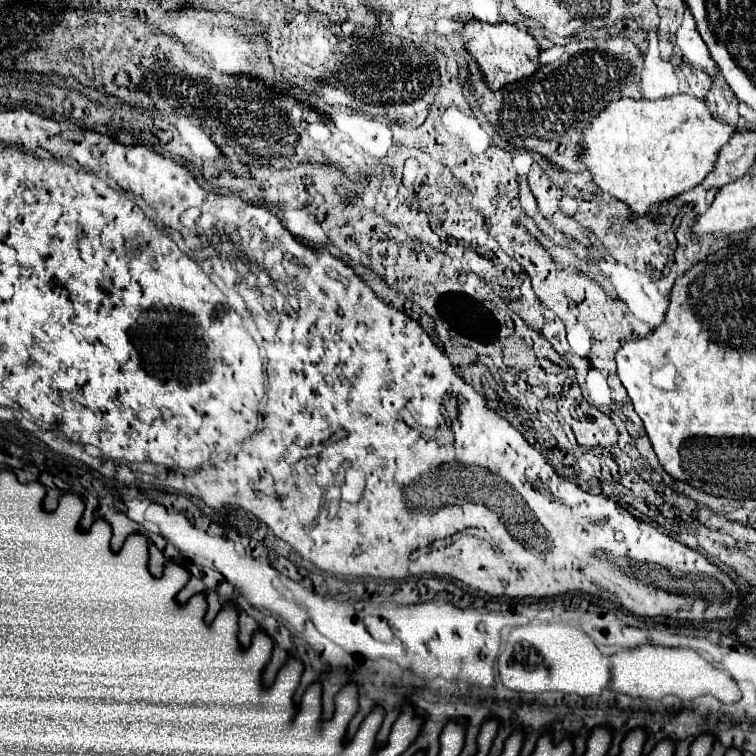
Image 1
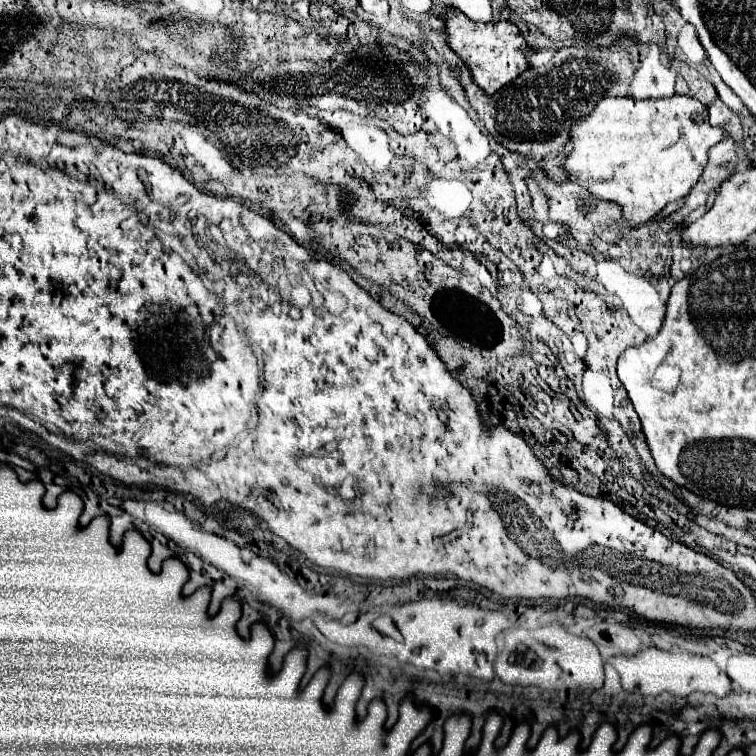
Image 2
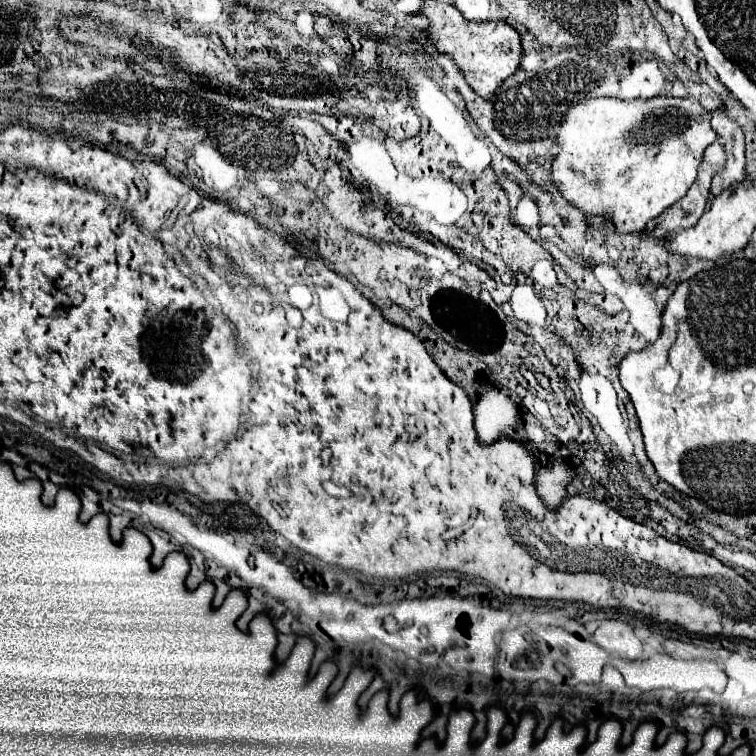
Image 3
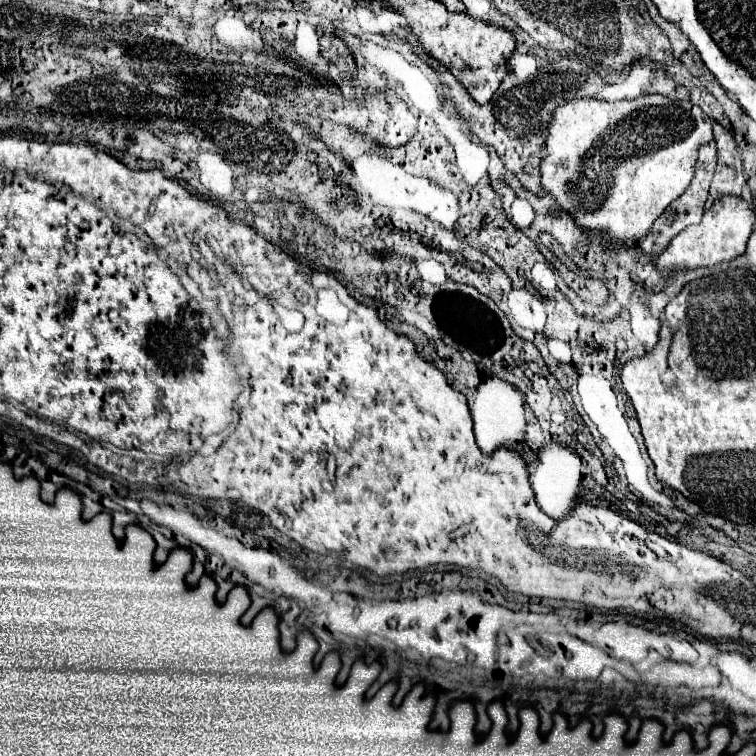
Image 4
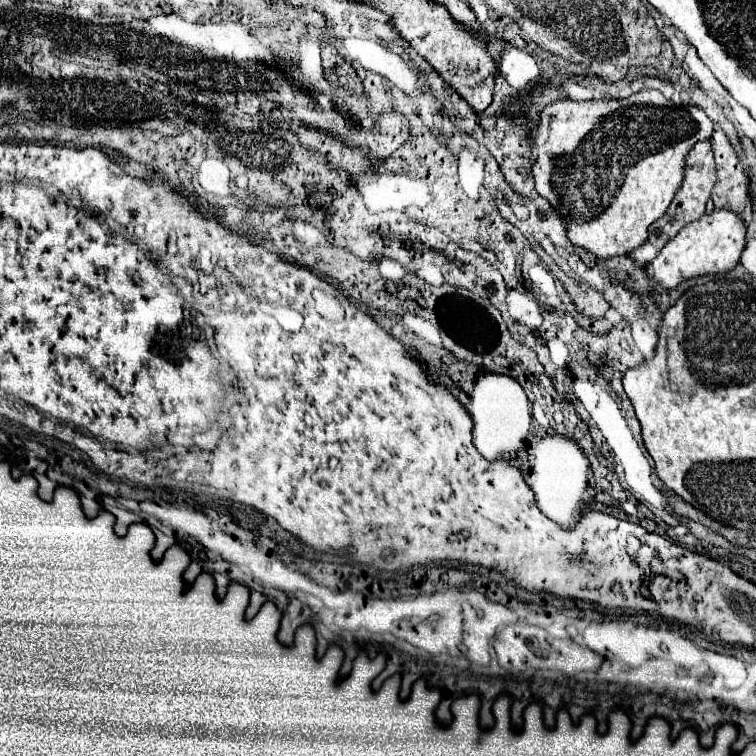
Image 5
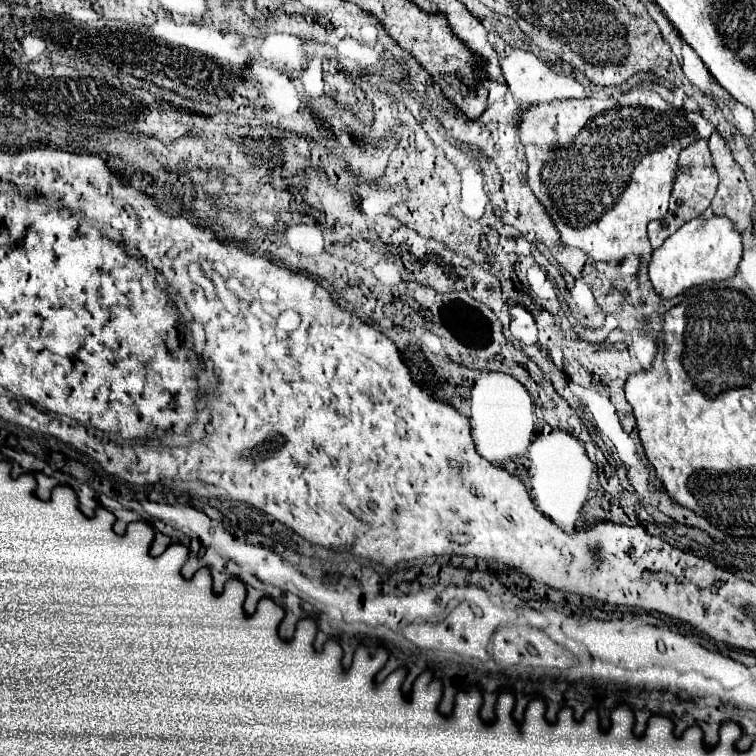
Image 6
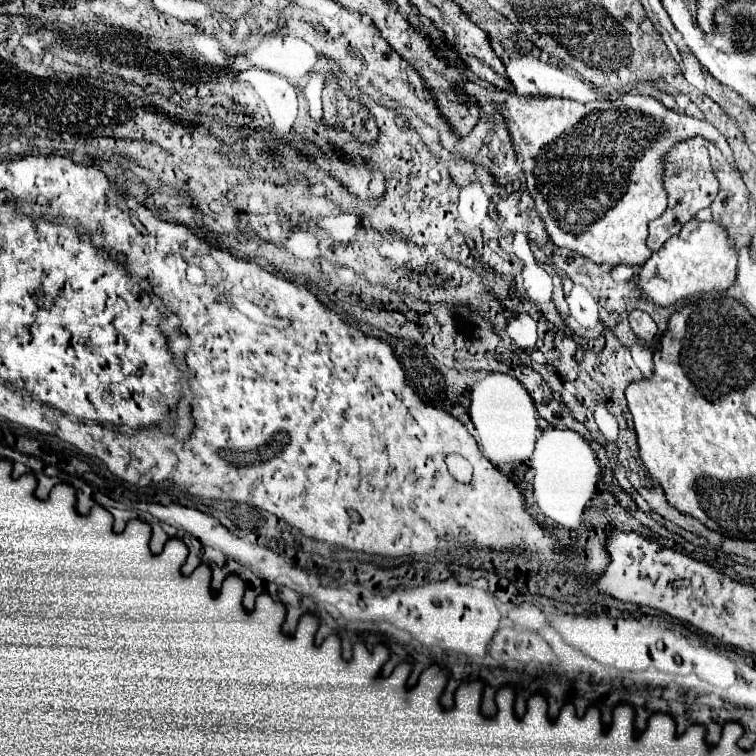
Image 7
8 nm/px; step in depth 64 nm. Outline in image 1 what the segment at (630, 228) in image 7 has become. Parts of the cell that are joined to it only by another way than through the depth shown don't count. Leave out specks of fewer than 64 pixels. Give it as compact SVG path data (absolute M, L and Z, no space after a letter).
M676 94L662 100L618 98L608 102L606 108L582 132L578 160L584 162L586 170L592 174L592 182L602 192L624 202L636 218L642 218L650 212L652 206L678 198L684 192L696 188L712 170L716 152L728 142L732 134L734 128L730 124L720 124L714 120L706 108L706 102L690 94Z

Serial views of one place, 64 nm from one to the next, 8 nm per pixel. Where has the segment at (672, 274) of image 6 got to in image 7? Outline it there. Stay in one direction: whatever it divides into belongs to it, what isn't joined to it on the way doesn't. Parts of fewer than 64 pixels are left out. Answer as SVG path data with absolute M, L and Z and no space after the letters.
M690 220L682 226L680 234L672 236L664 248L660 248L658 252L654 252L646 264L642 266L640 274L638 274L638 290L644 292L656 306L674 306L676 302L684 300L684 298L692 298L692 296L710 296L714 292L726 292L734 280L736 280L736 268L738 268L738 254L732 248L732 244L728 244L728 236L726 232L720 228L720 224L716 222L696 222Z

